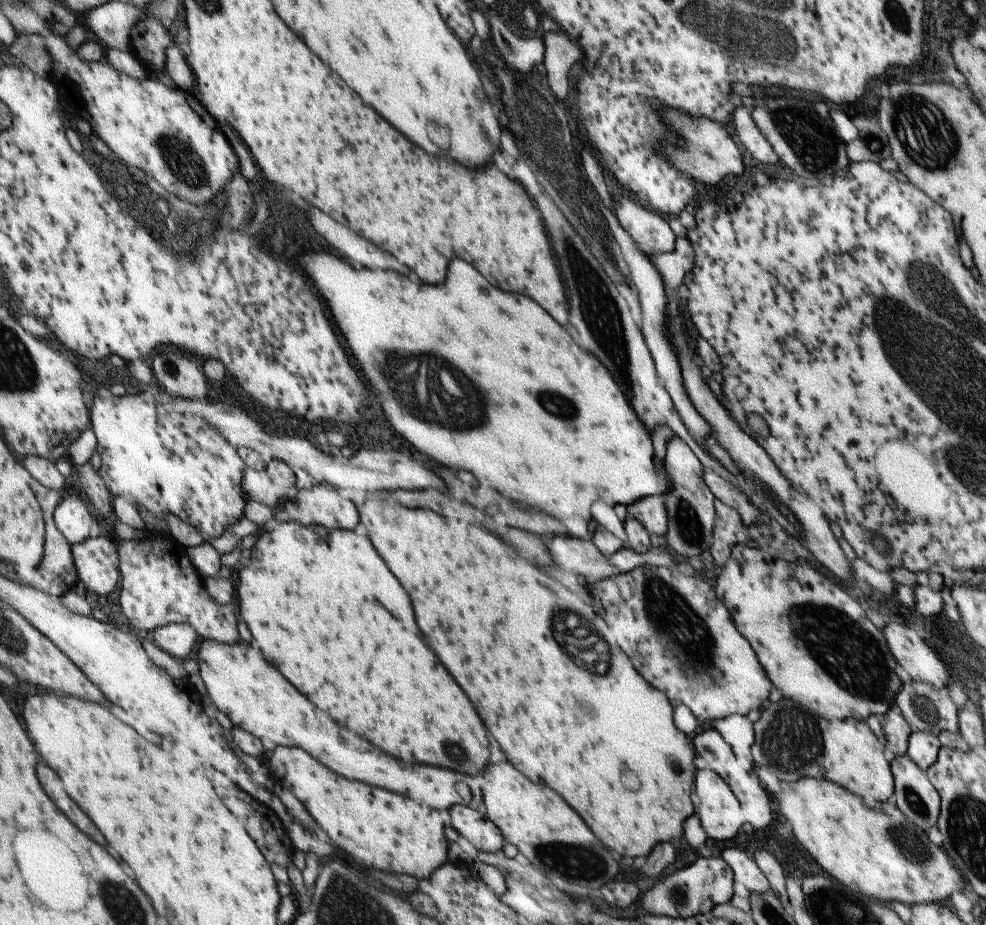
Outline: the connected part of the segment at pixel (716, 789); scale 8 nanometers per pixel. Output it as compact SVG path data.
M698 769L698 814L707 832L714 840L728 840L744 826L740 806L728 784L712 769Z

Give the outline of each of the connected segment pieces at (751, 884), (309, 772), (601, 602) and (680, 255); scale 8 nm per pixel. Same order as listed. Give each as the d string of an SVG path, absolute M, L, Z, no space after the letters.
M737 848L723 850L722 858L733 870L733 880L744 884L751 893L764 894L769 888L769 882L759 869L753 856L748 856Z
M275 748L264 756L266 766L278 786L290 788L312 816L320 822L328 836L350 856L362 860L368 868L392 874L408 874L416 881L431 877L433 872L448 863L450 836L446 836L446 820L418 804L388 790L366 786L348 780L304 748Z
M646 565L602 579L588 588L594 599L594 608L598 608L610 624L614 624L616 642L622 644L622 648L630 652L630 660L646 672L646 680L674 700L674 708L684 704L698 720L717 721L730 715L746 716L748 712L760 709L760 704L768 698L772 690L768 673L756 658L748 640L738 632L730 611L716 598L714 586L700 580L698 574L683 575L676 565Z
M680 237L676 239L672 252L643 255L648 264L654 265L654 268L661 274L667 296L678 292L678 288L684 284L686 272L690 272L692 264L696 262L696 253L692 252L690 242Z

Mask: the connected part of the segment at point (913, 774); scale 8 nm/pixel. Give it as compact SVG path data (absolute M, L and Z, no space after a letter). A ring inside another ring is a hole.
M907 754L893 758L894 803L905 816L928 830L938 822L940 816L940 795L922 768Z

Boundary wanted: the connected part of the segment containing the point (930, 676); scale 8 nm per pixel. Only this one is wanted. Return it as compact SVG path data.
M890 622L886 624L886 640L894 658L914 681L931 684L939 691L948 691L948 672L942 660L930 650L930 646L916 634L916 631Z

